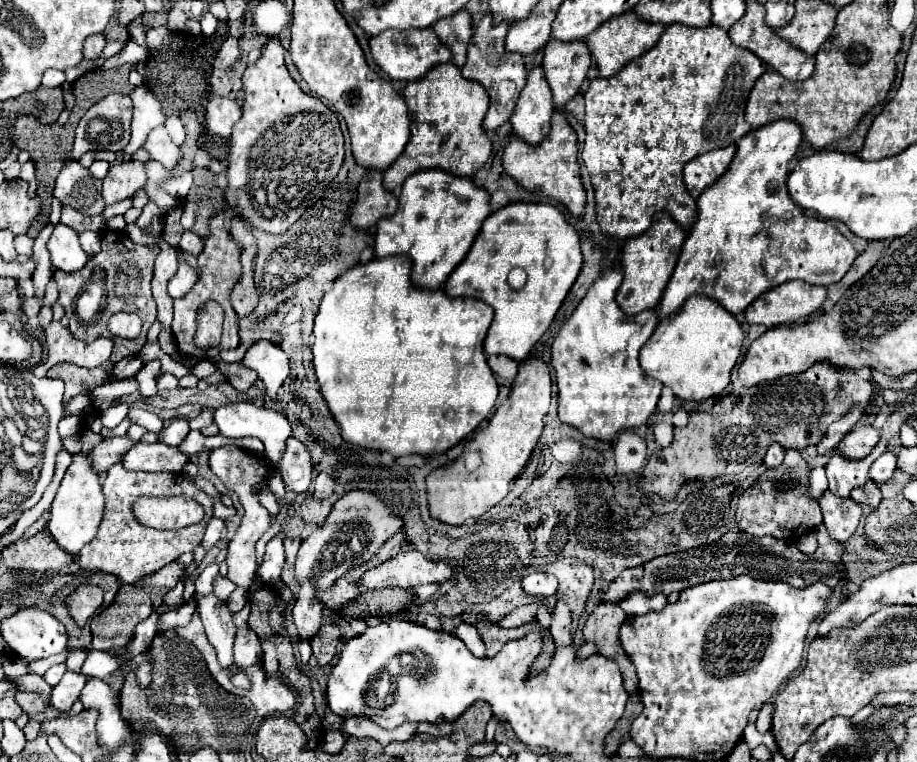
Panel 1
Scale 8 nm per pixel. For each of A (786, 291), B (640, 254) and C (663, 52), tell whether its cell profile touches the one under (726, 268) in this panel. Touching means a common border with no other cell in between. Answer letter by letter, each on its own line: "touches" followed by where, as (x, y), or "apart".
A: touches (784, 282)
B: touches (673, 270)
C: touches (696, 218)

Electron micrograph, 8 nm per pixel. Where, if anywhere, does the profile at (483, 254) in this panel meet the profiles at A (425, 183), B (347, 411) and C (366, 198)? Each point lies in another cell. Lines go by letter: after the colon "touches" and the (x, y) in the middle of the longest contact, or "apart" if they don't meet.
A: touches (467, 251)
B: touches (483, 302)
C: apart

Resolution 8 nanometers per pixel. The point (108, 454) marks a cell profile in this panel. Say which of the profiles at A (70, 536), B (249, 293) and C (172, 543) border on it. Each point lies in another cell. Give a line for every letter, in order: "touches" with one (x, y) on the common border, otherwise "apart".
A: touches (91, 467)
B: apart
C: touches (111, 465)

